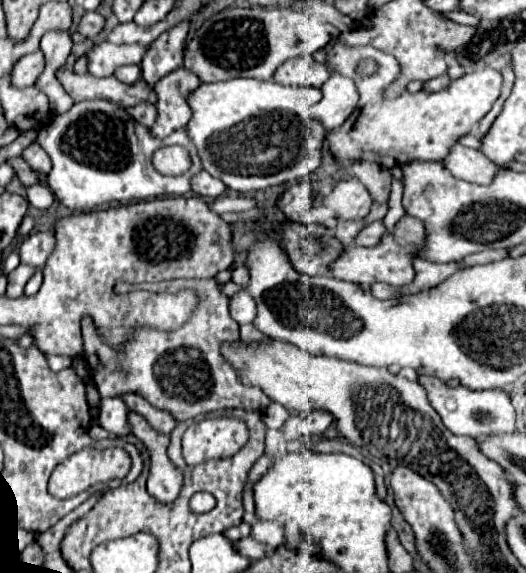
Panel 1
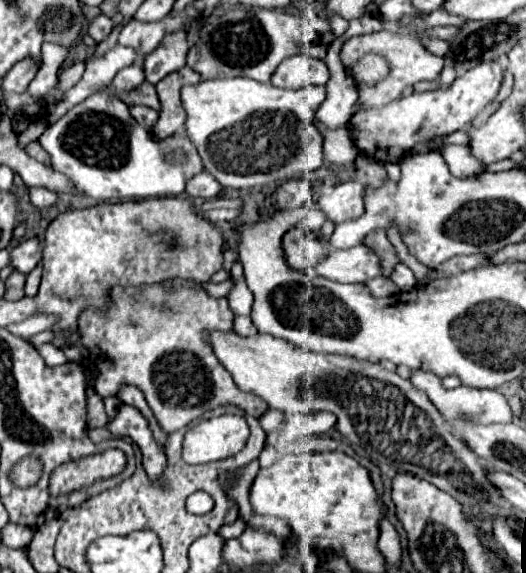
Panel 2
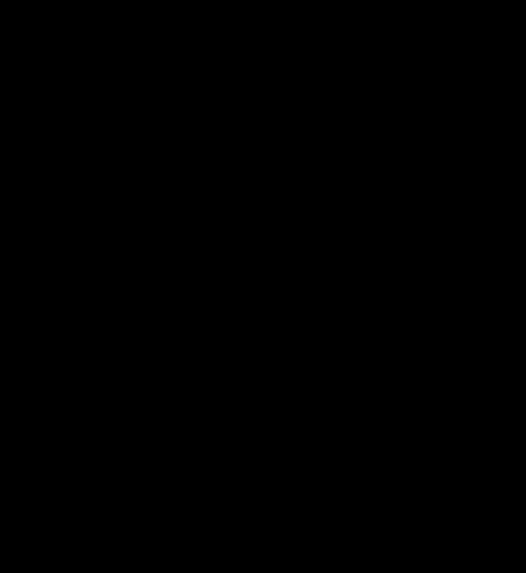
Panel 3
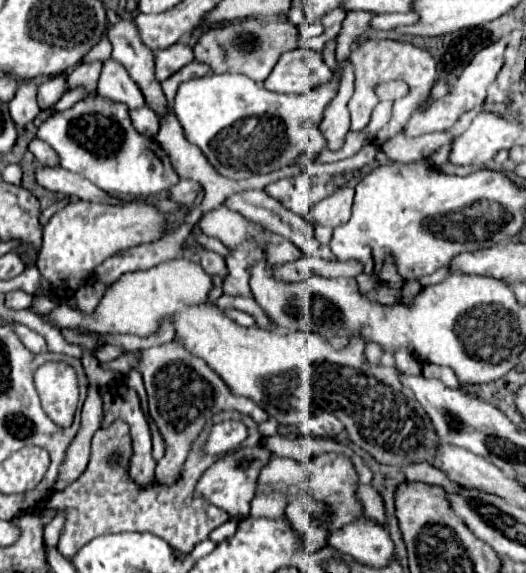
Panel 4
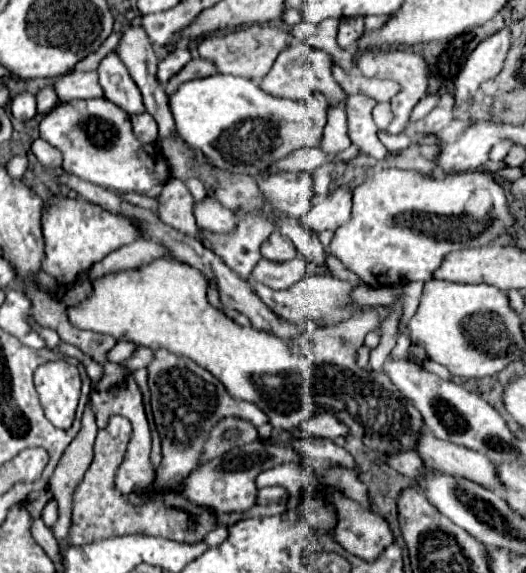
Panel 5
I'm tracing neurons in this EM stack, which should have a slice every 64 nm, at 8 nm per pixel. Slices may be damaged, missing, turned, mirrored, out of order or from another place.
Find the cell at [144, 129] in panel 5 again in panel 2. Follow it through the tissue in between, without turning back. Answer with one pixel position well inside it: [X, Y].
[146, 116]

